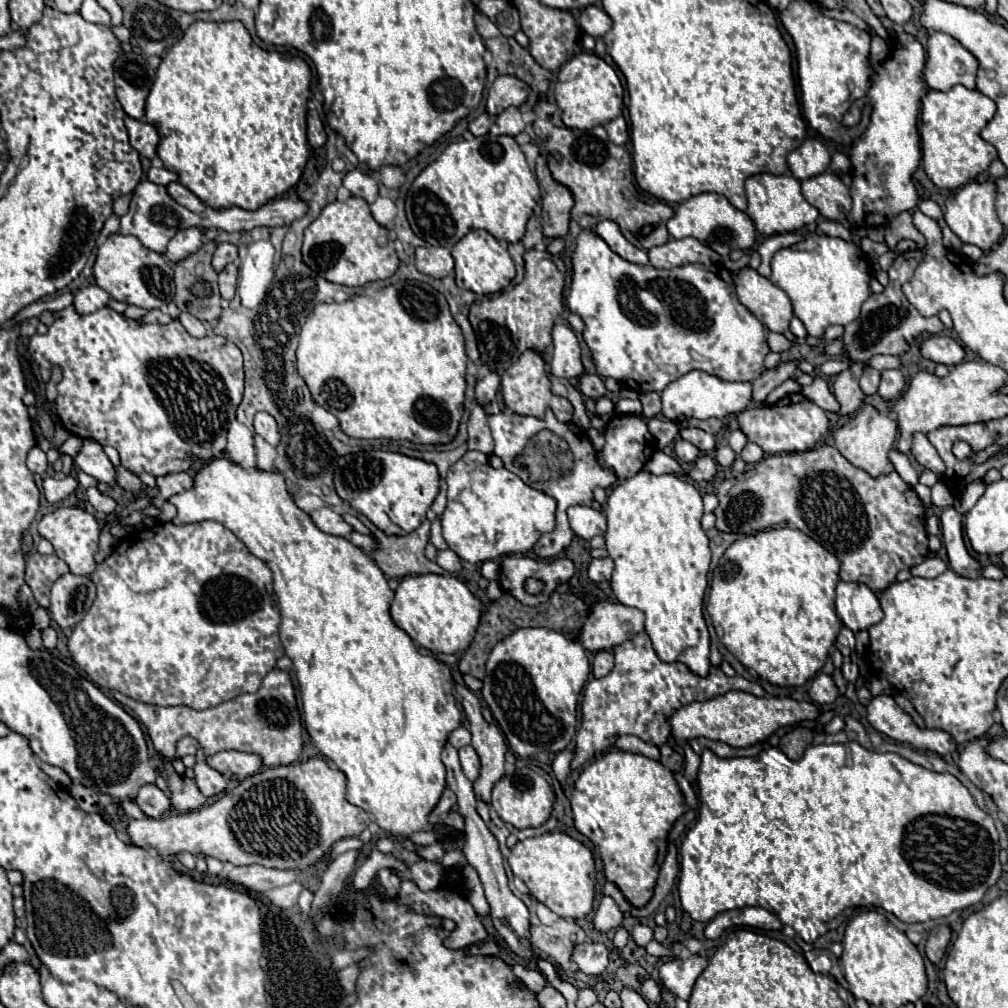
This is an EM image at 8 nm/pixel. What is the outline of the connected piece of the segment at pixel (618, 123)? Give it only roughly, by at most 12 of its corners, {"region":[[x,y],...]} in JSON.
{"region":[[623,116],[607,124],[609,140],[625,144],[629,138],[627,122]]}

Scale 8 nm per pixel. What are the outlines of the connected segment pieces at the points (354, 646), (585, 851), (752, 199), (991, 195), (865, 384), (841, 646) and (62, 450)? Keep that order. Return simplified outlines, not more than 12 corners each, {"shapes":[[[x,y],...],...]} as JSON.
{"shapes":[[[281,472],[169,498],[273,572],[305,728],[387,834],[429,830],[463,716],[377,564]],[[561,832],[517,842],[509,866],[561,918],[593,908],[595,862]],[[791,174],[745,180],[747,214],[761,236],[817,222]],[[969,182],[945,204],[963,244],[989,252],[1003,236],[995,184]],[[865,368],[859,380],[863,394],[875,394],[879,388],[879,372]],[[843,626],[835,646],[845,658],[855,652],[855,634]],[[72,435],[58,448],[61,455],[74,457],[81,439]]]}

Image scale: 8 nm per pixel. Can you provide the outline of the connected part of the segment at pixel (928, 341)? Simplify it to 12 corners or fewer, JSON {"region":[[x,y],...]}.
{"region":[[949,336],[919,340],[925,360],[955,366],[965,350]]}

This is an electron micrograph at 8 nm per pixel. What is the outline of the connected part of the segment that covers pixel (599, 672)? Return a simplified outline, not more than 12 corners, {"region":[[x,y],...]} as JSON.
{"region":[[597,652],[593,676],[603,678],[615,666],[611,652]]}

